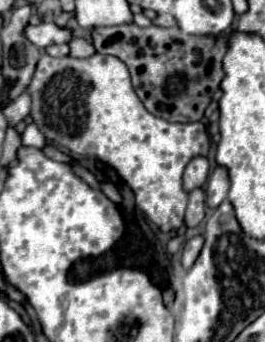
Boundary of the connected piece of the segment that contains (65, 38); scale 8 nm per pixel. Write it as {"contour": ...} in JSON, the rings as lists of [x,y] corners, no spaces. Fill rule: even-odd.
{"contour":[[[41,22],[39,26],[27,24],[23,32],[25,32],[27,40],[31,40],[41,50],[47,48],[49,44],[63,44],[63,42],[69,42],[71,40],[71,32],[65,30],[65,28],[59,28],[53,22],[49,22],[49,24]]]}

